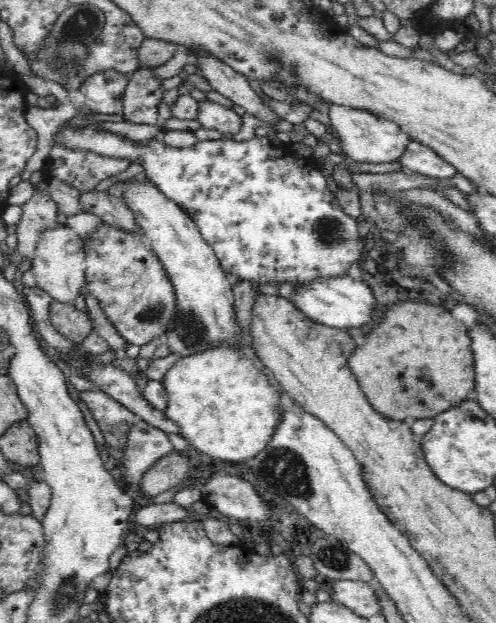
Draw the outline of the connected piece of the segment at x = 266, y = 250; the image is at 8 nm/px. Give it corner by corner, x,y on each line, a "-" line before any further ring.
63,124
60,125
59,131
54,137
54,144
62,144
62,146
66,146
67,148
84,149
106,157
126,158
126,160
130,160
130,163
132,161
140,161
141,165
143,165
146,178
154,183
168,199
177,203
180,209
198,226
202,238
213,248
222,270
227,274
237,275
242,280
252,280
259,284
269,284
268,282
273,281
278,287
280,287
284,281
288,281
294,288
302,287
302,285
306,285
306,282
312,280
344,275
352,264
360,263
364,259
365,254
362,254
364,245
359,245
359,241
362,238
358,232
357,221
344,213
340,204
338,204
330,179
326,179
322,176
322,171
312,163
310,158
302,155
299,157
295,156
292,149
288,149
281,141
276,141
271,136
254,136
247,141
226,140
224,138
218,140
198,140
190,147
175,148
166,145
161,137
157,137
149,142
138,143
125,136
109,131
90,129
89,127
86,127
86,129
73,129
73,127
67,127
67,125

